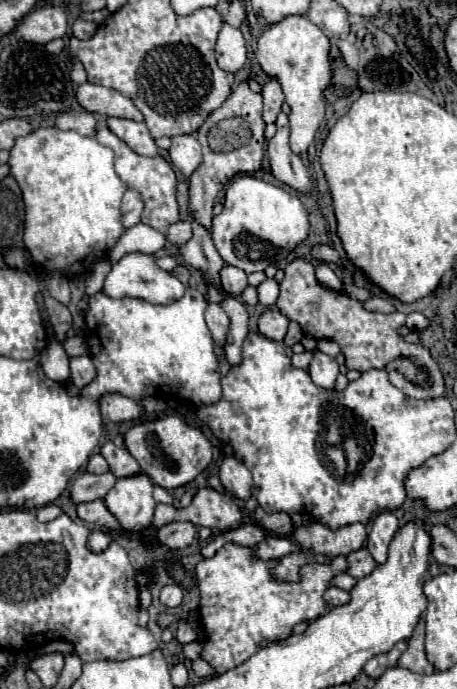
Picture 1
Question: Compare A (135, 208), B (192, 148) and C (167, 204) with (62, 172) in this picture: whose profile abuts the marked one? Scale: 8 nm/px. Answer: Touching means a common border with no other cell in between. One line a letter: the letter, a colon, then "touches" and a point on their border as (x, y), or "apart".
A: touches (120, 212)
B: apart
C: touches (113, 161)

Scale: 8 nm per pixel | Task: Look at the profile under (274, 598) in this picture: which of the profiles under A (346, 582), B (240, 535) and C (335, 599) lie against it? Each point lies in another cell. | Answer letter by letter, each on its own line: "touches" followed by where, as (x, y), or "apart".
A: touches (336, 574)
B: touches (226, 544)
C: touches (323, 597)

